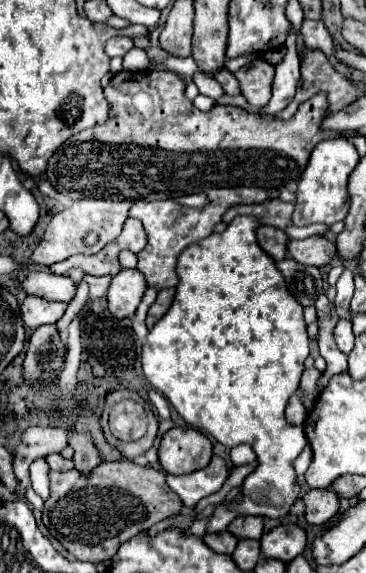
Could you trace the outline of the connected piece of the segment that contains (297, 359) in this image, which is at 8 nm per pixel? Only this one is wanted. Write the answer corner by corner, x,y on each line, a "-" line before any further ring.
238,216
234,218
228,228
222,234
210,234
208,238
200,240
198,244
190,244
188,248
184,248
184,252
180,252
180,260
176,264
176,274
178,274
178,286
176,286
176,296
174,302
170,306
170,310
154,324
154,328
148,332
146,336
146,344
142,348
142,370
148,378
148,382
152,384
154,390
158,390
160,394
164,394
170,404
176,408
176,412
192,426
198,426
202,430
208,430
208,434
212,434
220,444
224,446
236,446
236,444
250,444
252,450
258,456
258,468
254,470
248,478
244,480
244,496
240,500
238,506
218,506
214,516
208,522
208,532
222,532
226,530
226,526
240,514
252,514
252,516
268,516
268,518
282,518
288,514
290,506
294,504
294,500
298,498
300,486
296,482
296,474
292,468
292,460
304,450
306,436
302,428
294,428
286,422
284,418
284,408
290,400
290,396
296,392
298,384
300,384
300,376
304,370
304,360
308,358
308,334
306,334
306,322
304,322
304,308
302,304
288,292
284,278
280,270
274,266
274,260
258,246
256,242
256,224
258,220
252,216

